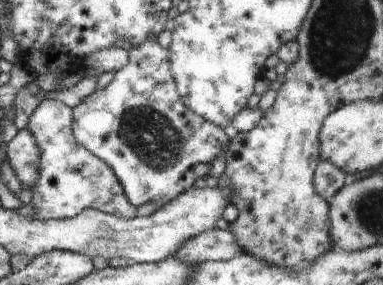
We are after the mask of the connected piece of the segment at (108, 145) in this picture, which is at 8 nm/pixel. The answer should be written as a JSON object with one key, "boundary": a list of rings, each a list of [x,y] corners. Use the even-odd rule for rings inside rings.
{"boundary":[[[143,42],[143,44],[139,44],[139,46],[132,46],[128,51],[128,56],[129,62],[127,62],[121,70],[115,72],[113,79],[109,84],[107,84],[107,86],[105,86],[105,88],[94,91],[92,94],[87,96],[83,102],[79,102],[78,106],[72,108],[73,136],[75,136],[75,140],[79,145],[86,148],[91,154],[93,154],[93,156],[103,160],[107,166],[114,170],[117,180],[119,180],[123,187],[123,192],[125,193],[127,200],[129,200],[133,206],[142,206],[147,202],[155,202],[165,206],[167,202],[175,200],[175,198],[177,198],[179,194],[183,194],[185,190],[193,188],[193,184],[195,184],[197,178],[203,178],[209,175],[213,162],[219,158],[219,154],[221,154],[223,150],[227,150],[231,134],[228,131],[219,128],[216,124],[211,124],[211,122],[205,120],[205,118],[197,116],[196,112],[191,112],[191,110],[187,108],[187,105],[181,102],[181,98],[179,98],[177,89],[175,88],[175,80],[173,80],[173,75],[170,71],[169,49],[161,47],[158,42]]]}

